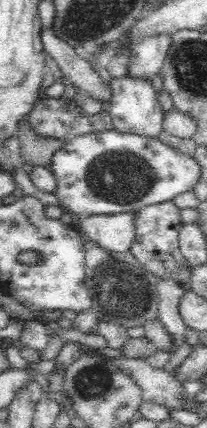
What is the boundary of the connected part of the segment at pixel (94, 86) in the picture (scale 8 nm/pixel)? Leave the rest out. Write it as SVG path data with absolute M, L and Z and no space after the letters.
M42 28L42 42L45 52L58 63L58 67L74 87L78 86L92 100L101 104L112 102L110 82L106 82L106 78L102 78L94 70L87 56L82 56L68 42L56 36L48 28Z

